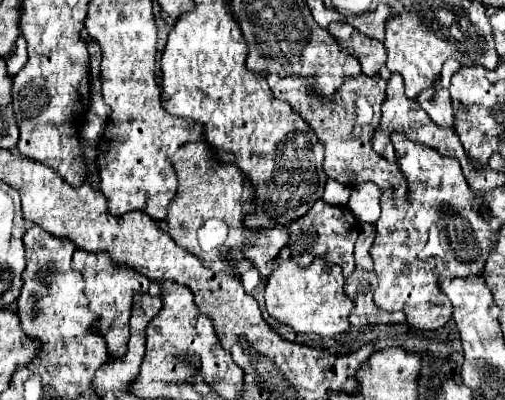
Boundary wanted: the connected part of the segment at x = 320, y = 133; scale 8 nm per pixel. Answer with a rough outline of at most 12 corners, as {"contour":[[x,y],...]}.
{"contour":[[305,79],[273,97],[307,119],[327,177],[347,187],[401,185],[371,147],[387,81],[347,79],[327,105]]}

